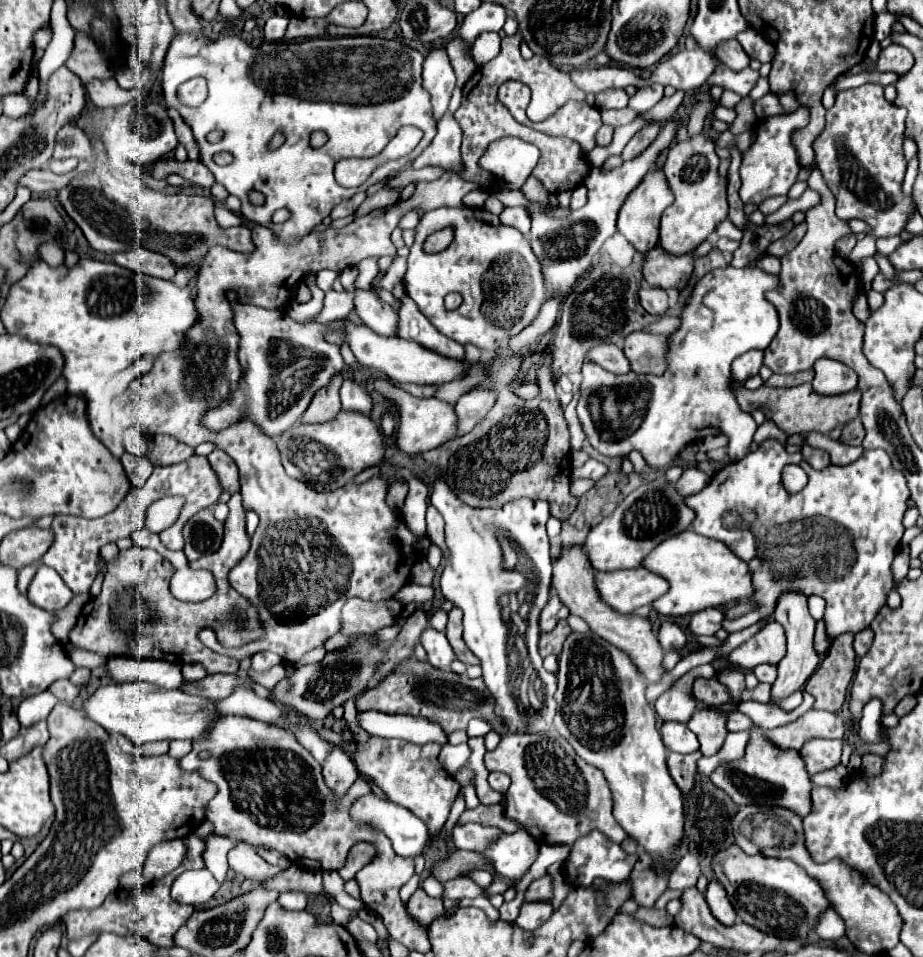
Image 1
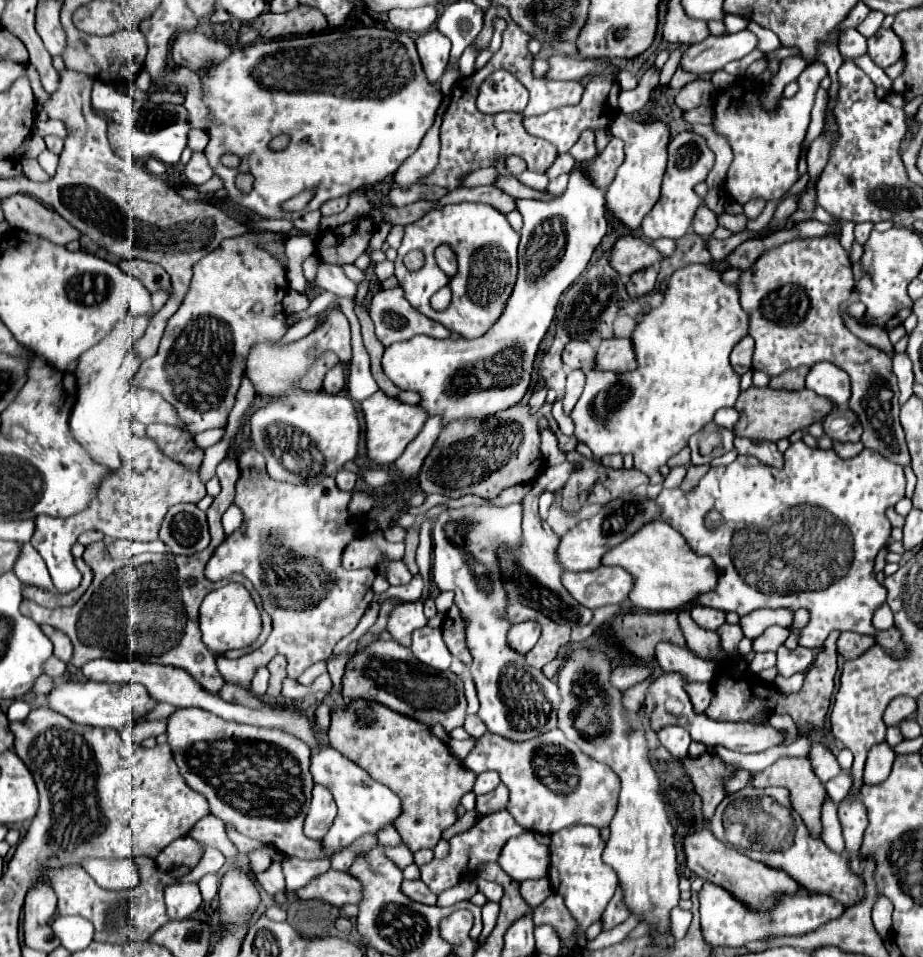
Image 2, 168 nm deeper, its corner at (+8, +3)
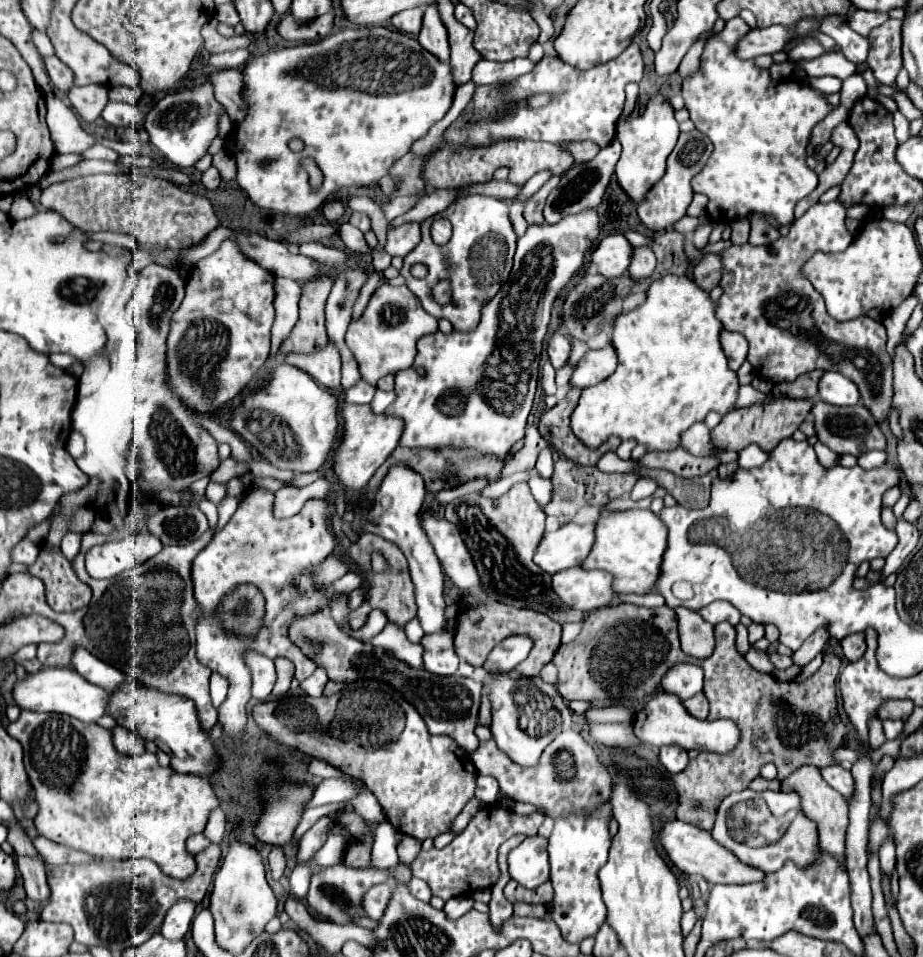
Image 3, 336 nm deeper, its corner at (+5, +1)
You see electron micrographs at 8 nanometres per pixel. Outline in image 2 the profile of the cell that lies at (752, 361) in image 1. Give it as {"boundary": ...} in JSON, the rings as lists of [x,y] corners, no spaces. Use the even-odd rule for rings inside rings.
{"boundary":[[[743,337],[731,351],[731,367],[735,373],[743,375],[745,371],[751,369],[751,355],[753,355],[753,339]]]}

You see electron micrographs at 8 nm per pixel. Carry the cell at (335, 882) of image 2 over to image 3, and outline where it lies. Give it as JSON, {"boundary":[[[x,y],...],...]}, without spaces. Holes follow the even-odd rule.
{"boundary":[[[392,883],[374,885],[372,889],[368,889],[362,899],[362,909],[364,909],[366,917],[378,921],[378,917],[382,917],[382,911],[386,909],[386,905],[390,901],[390,893],[392,893]]]}

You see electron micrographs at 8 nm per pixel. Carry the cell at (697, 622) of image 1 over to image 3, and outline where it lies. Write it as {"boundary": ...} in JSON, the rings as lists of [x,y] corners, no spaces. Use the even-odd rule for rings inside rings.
{"boundary":[[[714,601],[714,603],[706,605],[704,609],[700,609],[698,613],[710,625],[718,625],[722,621],[728,621],[730,625],[738,625],[738,621],[740,621],[738,609],[734,609],[734,605],[730,605],[728,601]]]}

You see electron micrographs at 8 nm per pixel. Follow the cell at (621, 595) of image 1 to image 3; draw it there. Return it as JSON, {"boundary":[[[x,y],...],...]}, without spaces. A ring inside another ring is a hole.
{"boundary":[[[582,567],[564,569],[556,575],[552,575],[552,589],[558,593],[558,597],[584,613],[590,613],[600,607],[608,607],[616,593],[612,589],[614,575],[606,571],[588,571]]]}

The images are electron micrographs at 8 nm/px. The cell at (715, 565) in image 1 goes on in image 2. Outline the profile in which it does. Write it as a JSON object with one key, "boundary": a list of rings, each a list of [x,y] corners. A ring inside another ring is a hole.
{"boundary":[[[665,521],[645,523],[639,531],[635,531],[635,535],[631,535],[631,539],[625,539],[623,543],[619,543],[619,547],[613,547],[611,551],[607,551],[607,555],[603,555],[603,565],[619,565],[627,573],[631,573],[631,577],[635,579],[635,587],[631,589],[629,599],[635,607],[645,611],[675,611],[681,605],[691,603],[691,599],[697,597],[699,593],[711,591],[717,585],[717,577],[719,577],[713,561],[709,557],[695,555],[685,543],[683,535],[679,535],[679,531],[675,531]]]}

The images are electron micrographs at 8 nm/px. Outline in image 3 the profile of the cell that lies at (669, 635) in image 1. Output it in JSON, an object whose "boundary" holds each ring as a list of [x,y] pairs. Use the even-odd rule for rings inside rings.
{"boundary":[[[674,665],[662,677],[662,689],[678,695],[682,701],[702,691],[704,671],[698,665]]]}

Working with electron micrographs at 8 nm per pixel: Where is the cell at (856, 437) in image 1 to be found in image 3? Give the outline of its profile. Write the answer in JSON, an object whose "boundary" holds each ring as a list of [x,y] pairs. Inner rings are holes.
{"boundary":[[[818,401],[812,409],[814,425],[818,439],[828,445],[834,453],[850,453],[854,457],[872,451],[872,449],[884,449],[884,435],[876,421],[870,417],[868,409],[864,405],[852,405],[852,407],[836,407],[836,405],[826,405],[824,401]]]}

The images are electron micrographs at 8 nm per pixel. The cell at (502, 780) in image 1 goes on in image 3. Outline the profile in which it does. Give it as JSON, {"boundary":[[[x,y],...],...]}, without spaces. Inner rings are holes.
{"boundary":[[[480,775],[478,781],[476,781],[476,797],[486,803],[486,805],[492,805],[496,801],[496,795],[500,793],[500,787],[498,787],[498,781],[494,777],[484,777]]]}

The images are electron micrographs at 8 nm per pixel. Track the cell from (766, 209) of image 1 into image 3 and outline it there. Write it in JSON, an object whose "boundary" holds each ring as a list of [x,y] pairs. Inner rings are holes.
{"boundary":[[[752,213],[748,219],[752,223],[752,231],[750,231],[750,243],[752,245],[766,245],[766,243],[780,237],[778,229],[774,225],[770,225],[762,213]]]}

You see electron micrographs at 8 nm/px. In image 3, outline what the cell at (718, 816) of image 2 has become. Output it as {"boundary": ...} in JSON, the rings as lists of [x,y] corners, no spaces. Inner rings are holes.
{"boundary":[[[802,811],[794,817],[794,821],[792,821],[792,825],[788,827],[786,835],[784,835],[778,843],[768,845],[768,847],[764,847],[764,849],[752,849],[752,847],[748,847],[748,845],[744,845],[744,843],[732,841],[732,837],[730,837],[726,825],[724,825],[726,821],[724,821],[722,817],[718,817],[718,821],[715,819],[715,823],[716,825],[714,825],[712,829],[714,839],[718,839],[720,845],[724,845],[726,849],[730,849],[742,863],[752,865],[752,867],[756,867],[756,869],[762,869],[764,873],[774,873],[774,871],[778,871],[780,867],[784,867],[786,861],[794,861],[796,867],[808,869],[810,865],[816,865],[816,863],[820,861],[818,857],[822,857],[822,851],[820,851],[820,847],[818,847],[818,829],[816,829],[814,821],[810,821]]]}

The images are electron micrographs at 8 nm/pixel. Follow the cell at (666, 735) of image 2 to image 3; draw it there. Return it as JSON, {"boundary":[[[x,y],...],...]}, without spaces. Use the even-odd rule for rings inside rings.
{"boundary":[[[678,745],[660,747],[660,761],[670,773],[680,773],[688,765],[688,751]]]}

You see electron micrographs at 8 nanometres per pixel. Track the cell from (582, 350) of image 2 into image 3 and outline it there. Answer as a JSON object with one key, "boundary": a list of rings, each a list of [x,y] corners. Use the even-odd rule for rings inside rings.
{"boundary":[[[556,331],[548,341],[548,355],[550,355],[554,369],[564,367],[570,359],[570,339],[564,333]]]}

